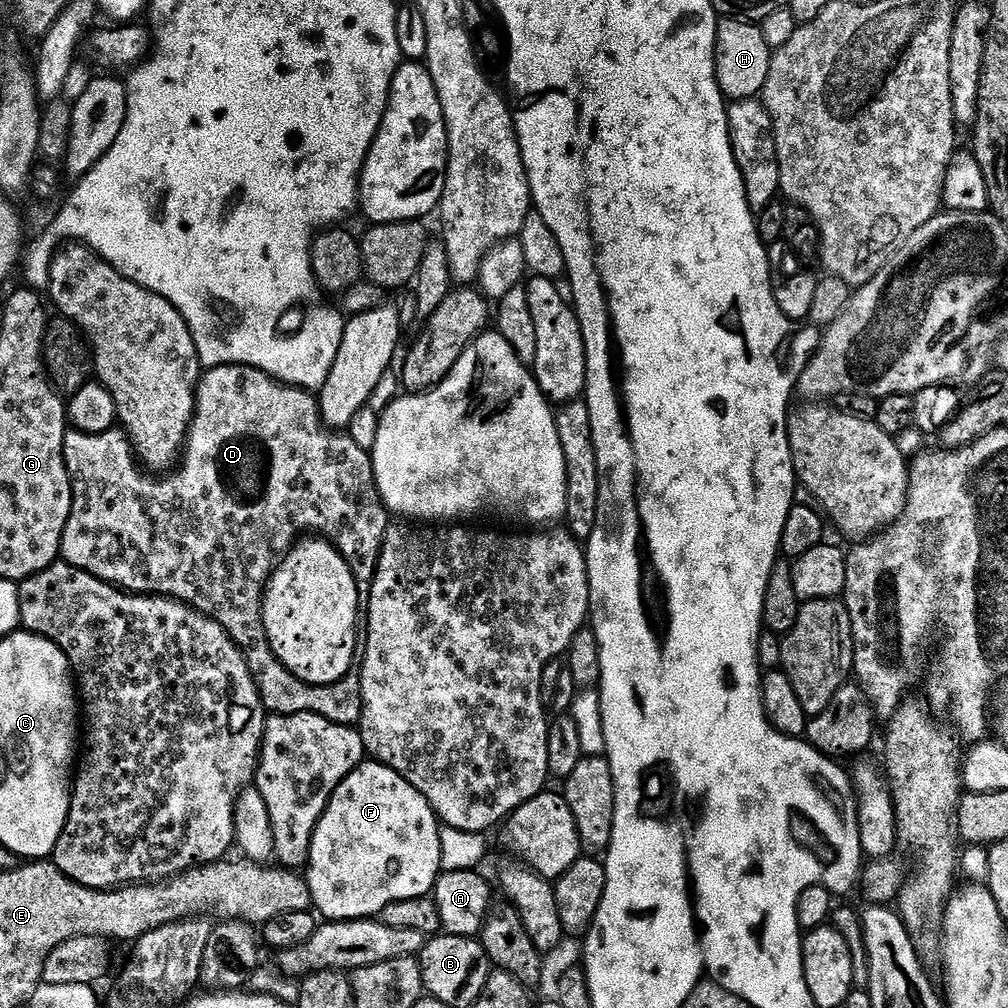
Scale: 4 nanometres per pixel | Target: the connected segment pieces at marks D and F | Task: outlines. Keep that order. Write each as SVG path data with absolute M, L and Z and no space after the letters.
M225 366L207 369L201 375L200 386L196 389L196 414L192 418L192 426L188 429L188 439L182 449L180 472L173 471L168 474L173 474L173 476L168 476L165 480L155 480L152 476L143 476L140 473L141 465L138 463L134 445L123 431L100 432L97 436L91 436L89 432L69 430L64 435L64 461L72 479L72 516L66 522L60 555L75 568L89 572L91 576L105 580L107 584L114 584L121 590L127 590L133 594L155 594L179 600L195 608L196 611L203 612L211 620L218 621L228 631L232 641L244 651L248 669L254 678L256 689L260 692L260 701L269 713L277 716L293 716L294 714L309 712L315 716L320 716L320 684L308 684L304 680L298 679L276 657L270 646L270 638L266 634L264 590L268 586L268 581L274 571L274 561L277 559L276 539L279 536L294 535L296 528L315 529L319 520L332 520L332 532L340 532L340 536L344 536L344 540L348 540L348 536L352 536L352 532L348 532L348 528L356 525L356 520L364 520L364 516L368 516L368 520L376 520L376 544L372 544L372 548L383 550L384 535L388 533L390 527L390 513L385 508L384 502L376 489L372 457L369 453L362 451L358 442L354 442L351 436L336 434L333 435L336 436L333 440L314 441L309 446L308 453L304 456L304 464L300 464L296 468L296 432L320 432L325 431L325 428L326 425L323 416L320 414L317 397L311 391L294 388L291 384L282 384L274 377L267 376L265 372L260 372L257 368Z
M365 762L359 764L354 771L342 781L338 786L338 790L334 790L332 801L329 802L328 809L324 811L316 827L316 833L312 839L312 848L308 851L306 879L308 888L312 891L312 902L315 911L319 913L321 917L324 915L323 919L328 922L334 920L366 920L379 917L380 912L386 910L386 906L390 906L394 902L402 902L410 898L428 896L429 893L435 889L436 882L442 875L441 829L441 821L438 819L436 811L430 806L428 799L418 790L414 790L414 786L410 786L410 782L406 782L406 778L402 778L399 772L379 762Z

